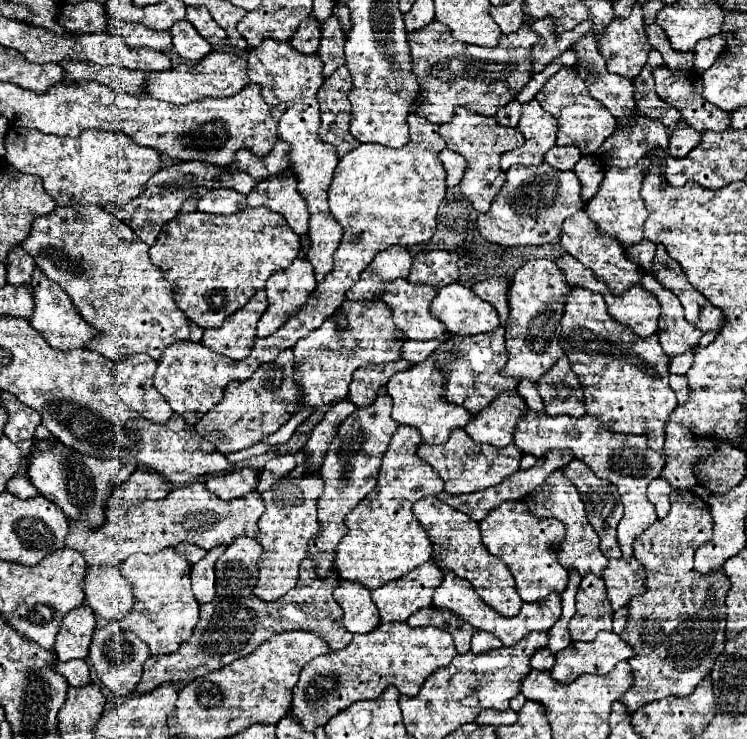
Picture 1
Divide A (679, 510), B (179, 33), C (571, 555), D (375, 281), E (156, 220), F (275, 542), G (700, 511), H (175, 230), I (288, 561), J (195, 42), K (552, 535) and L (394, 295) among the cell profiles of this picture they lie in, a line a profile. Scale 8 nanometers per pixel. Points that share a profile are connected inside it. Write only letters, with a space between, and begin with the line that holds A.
A G
B J
C
D
E
F I
H
K
L

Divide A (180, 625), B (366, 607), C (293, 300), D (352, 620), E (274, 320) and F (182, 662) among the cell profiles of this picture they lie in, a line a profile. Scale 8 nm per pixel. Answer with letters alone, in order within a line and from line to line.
A
B D
C E
F

